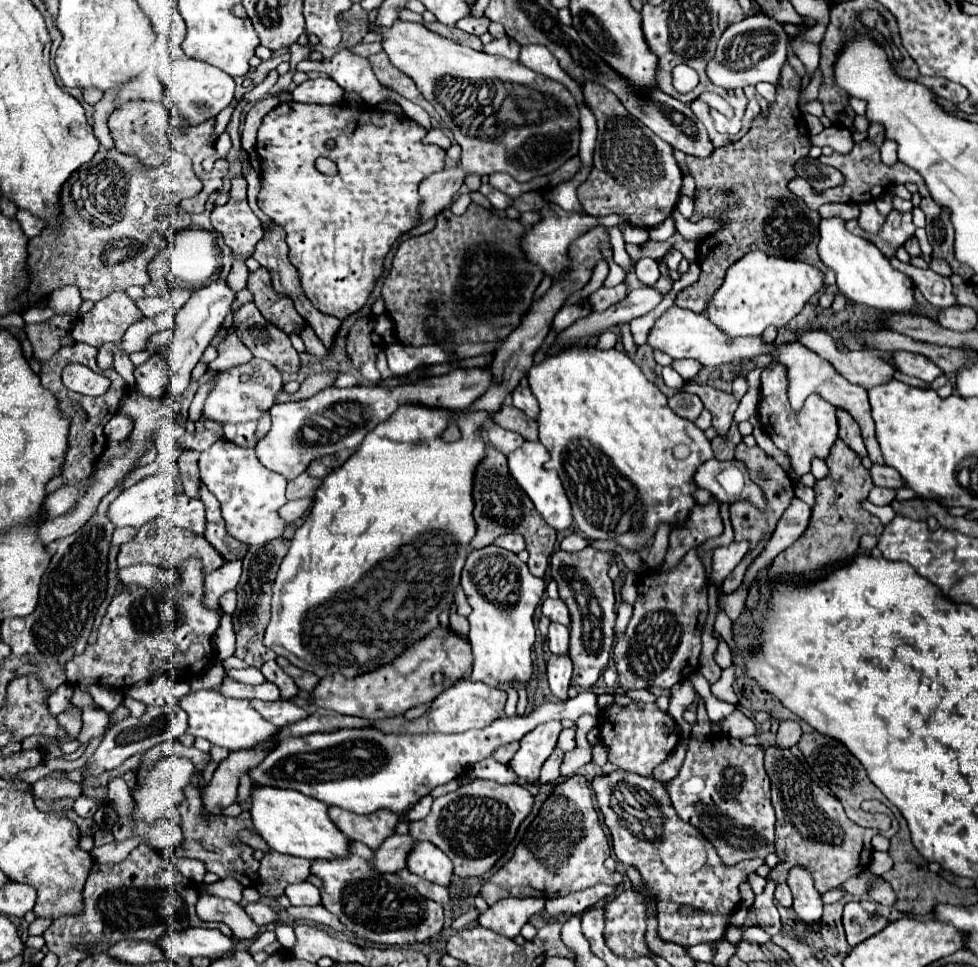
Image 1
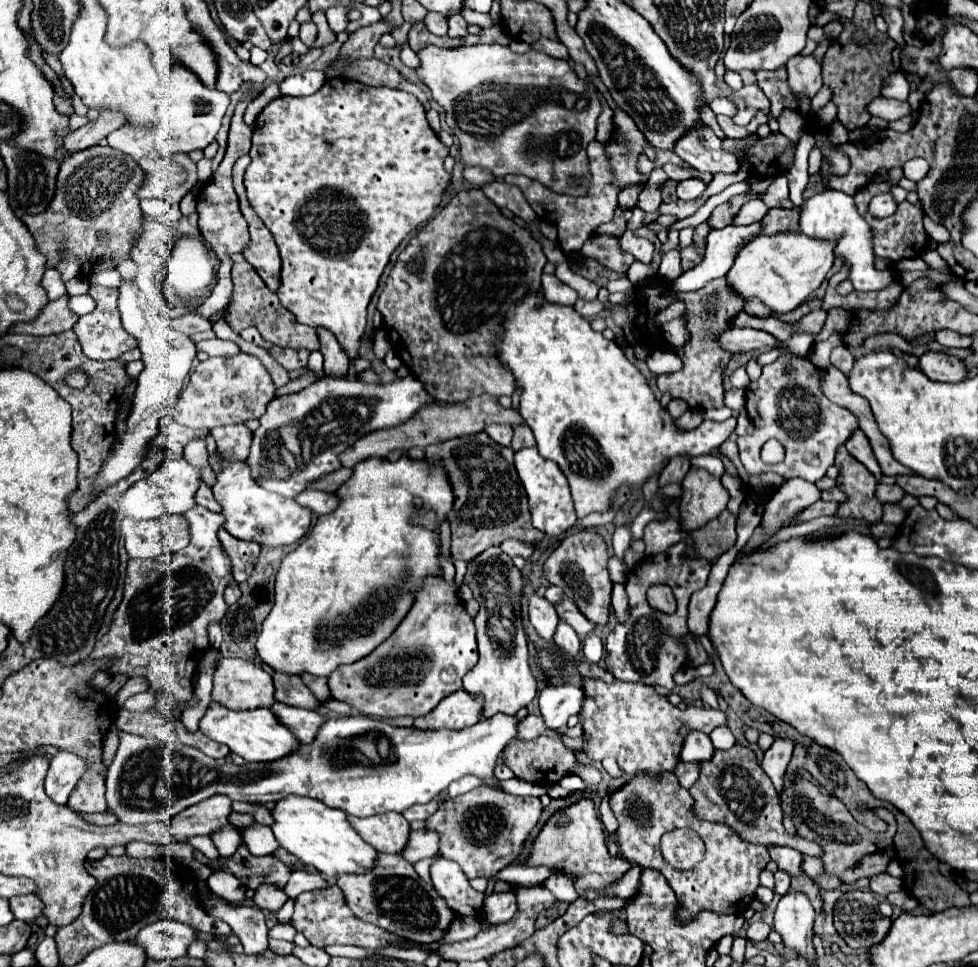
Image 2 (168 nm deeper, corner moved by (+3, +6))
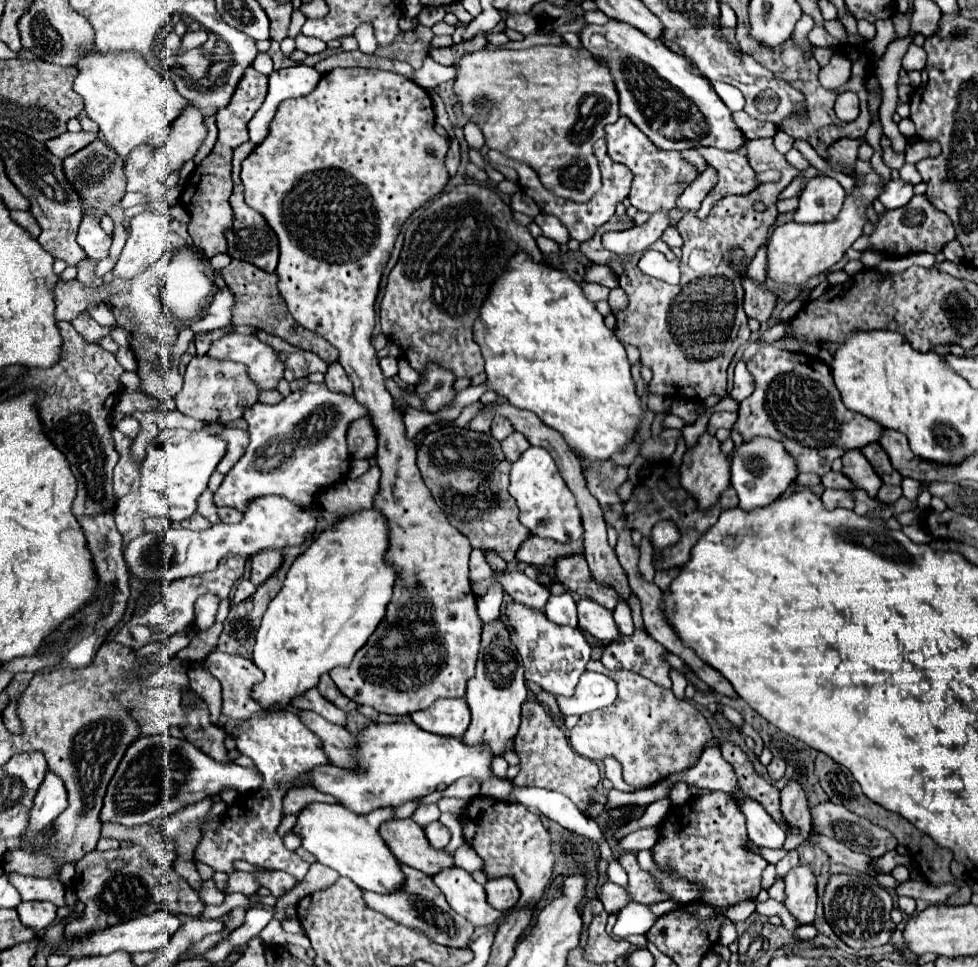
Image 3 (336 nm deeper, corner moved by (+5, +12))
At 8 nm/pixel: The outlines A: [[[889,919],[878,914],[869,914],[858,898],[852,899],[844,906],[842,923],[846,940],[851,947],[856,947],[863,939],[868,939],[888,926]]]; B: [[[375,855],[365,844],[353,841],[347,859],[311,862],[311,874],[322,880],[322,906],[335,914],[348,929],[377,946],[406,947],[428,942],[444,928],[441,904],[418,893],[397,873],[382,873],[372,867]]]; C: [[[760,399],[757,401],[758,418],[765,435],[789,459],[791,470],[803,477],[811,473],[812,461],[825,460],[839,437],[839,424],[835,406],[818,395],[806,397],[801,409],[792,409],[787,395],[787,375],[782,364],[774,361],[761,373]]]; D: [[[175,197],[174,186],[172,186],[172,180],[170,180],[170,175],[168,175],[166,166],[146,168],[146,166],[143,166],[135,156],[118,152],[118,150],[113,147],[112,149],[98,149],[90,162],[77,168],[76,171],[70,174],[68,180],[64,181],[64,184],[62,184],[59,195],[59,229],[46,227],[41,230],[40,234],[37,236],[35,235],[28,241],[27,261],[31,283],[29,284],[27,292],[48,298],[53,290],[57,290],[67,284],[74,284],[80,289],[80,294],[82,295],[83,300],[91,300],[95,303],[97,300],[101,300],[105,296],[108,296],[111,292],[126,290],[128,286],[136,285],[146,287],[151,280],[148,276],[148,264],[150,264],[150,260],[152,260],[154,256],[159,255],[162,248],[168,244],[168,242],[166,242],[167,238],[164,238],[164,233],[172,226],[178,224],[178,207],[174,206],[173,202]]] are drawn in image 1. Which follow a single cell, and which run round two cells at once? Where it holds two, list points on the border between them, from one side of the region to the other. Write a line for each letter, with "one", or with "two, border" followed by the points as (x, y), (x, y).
A: one
B: one
C: one
D: one

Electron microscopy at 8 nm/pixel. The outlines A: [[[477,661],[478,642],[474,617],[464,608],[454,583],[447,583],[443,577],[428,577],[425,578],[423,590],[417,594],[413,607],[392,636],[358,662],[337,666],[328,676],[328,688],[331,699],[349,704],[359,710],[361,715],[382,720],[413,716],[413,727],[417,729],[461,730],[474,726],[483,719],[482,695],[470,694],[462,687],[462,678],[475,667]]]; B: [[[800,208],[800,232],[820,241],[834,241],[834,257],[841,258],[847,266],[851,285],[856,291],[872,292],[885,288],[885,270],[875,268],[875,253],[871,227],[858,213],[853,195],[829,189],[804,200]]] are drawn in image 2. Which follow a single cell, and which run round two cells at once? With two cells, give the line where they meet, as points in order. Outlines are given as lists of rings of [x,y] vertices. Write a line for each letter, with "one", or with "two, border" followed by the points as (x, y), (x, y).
A: two, border (461, 686), (459, 689), (446, 695), (430, 711), (419, 715), (415, 719)
B: one

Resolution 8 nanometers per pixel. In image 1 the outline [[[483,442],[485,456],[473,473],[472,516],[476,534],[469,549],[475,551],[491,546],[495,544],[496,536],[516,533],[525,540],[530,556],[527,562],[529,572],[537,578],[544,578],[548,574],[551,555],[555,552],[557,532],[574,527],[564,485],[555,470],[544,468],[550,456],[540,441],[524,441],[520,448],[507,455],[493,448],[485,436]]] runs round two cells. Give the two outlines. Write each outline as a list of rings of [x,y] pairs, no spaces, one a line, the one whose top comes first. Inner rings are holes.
[[[485,436],[483,442],[486,446],[485,456],[476,465],[476,471],[473,473],[472,516],[476,524],[476,534],[472,537],[469,549],[475,551],[491,546],[495,544],[496,536],[516,533],[525,540],[530,556],[527,562],[529,572],[537,578],[544,578],[548,574],[551,555],[555,552],[557,532],[545,523],[544,518],[536,511],[532,500],[511,476],[507,455],[493,448]]]
[[[524,441],[524,444],[520,448],[507,454],[511,476],[524,489],[528,498],[532,500],[536,511],[544,518],[545,523],[549,524],[549,527],[554,528],[556,532],[562,532],[562,530],[574,527],[572,509],[558,473],[555,470],[544,468],[544,464],[548,459],[550,459],[548,450],[544,448],[540,441],[531,443]]]

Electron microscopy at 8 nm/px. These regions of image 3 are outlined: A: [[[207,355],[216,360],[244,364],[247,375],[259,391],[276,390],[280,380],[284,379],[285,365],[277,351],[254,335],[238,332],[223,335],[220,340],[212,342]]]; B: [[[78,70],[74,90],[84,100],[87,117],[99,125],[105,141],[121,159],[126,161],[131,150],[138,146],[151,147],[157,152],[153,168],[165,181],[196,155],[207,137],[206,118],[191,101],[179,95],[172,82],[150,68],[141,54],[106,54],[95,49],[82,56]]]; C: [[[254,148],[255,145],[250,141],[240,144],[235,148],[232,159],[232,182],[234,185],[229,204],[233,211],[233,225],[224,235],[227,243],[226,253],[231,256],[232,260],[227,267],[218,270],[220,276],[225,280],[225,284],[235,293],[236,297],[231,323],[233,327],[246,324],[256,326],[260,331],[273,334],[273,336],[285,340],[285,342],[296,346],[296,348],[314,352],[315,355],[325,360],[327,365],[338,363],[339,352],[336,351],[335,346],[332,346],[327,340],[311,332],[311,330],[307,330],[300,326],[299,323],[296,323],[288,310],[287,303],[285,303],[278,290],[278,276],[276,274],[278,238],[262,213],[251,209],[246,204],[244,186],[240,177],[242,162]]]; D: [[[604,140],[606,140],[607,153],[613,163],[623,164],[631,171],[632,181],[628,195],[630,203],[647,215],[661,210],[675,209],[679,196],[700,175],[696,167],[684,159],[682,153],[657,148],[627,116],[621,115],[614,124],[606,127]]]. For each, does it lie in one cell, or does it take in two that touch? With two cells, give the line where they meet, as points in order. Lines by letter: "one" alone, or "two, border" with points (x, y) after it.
A: one
B: two, border (188, 101), (171, 125), (167, 141), (156, 151)
C: two, border (232, 259), (242, 259), (265, 271), (275, 272)
D: one

